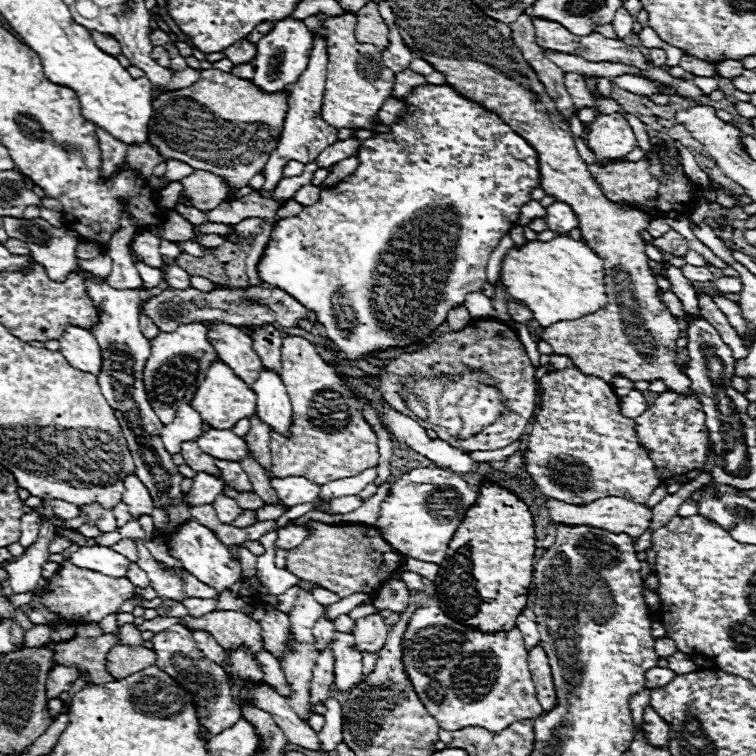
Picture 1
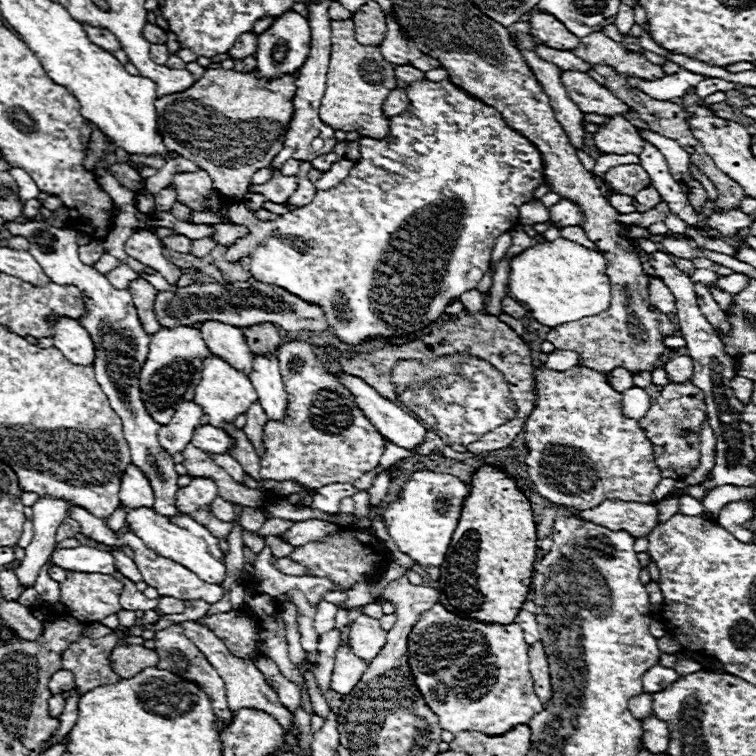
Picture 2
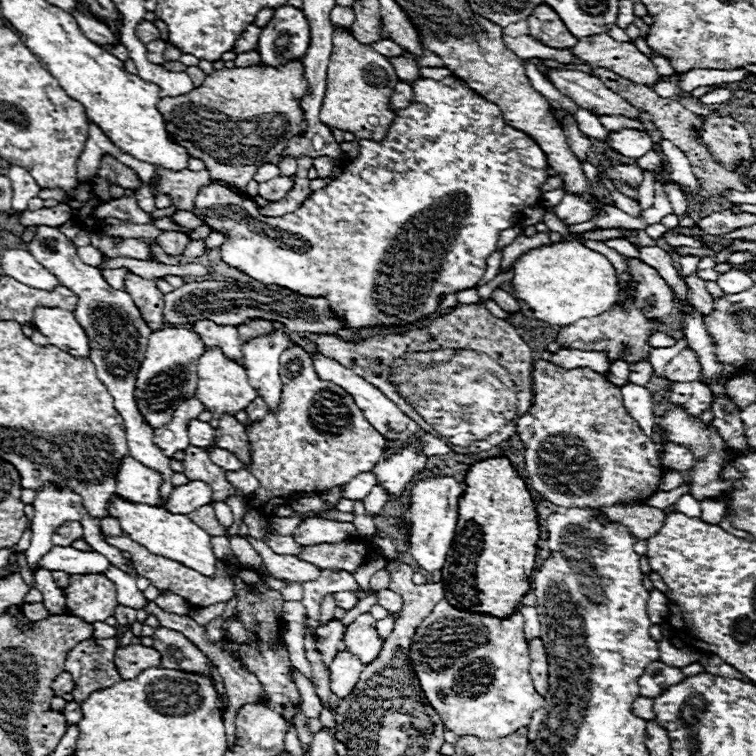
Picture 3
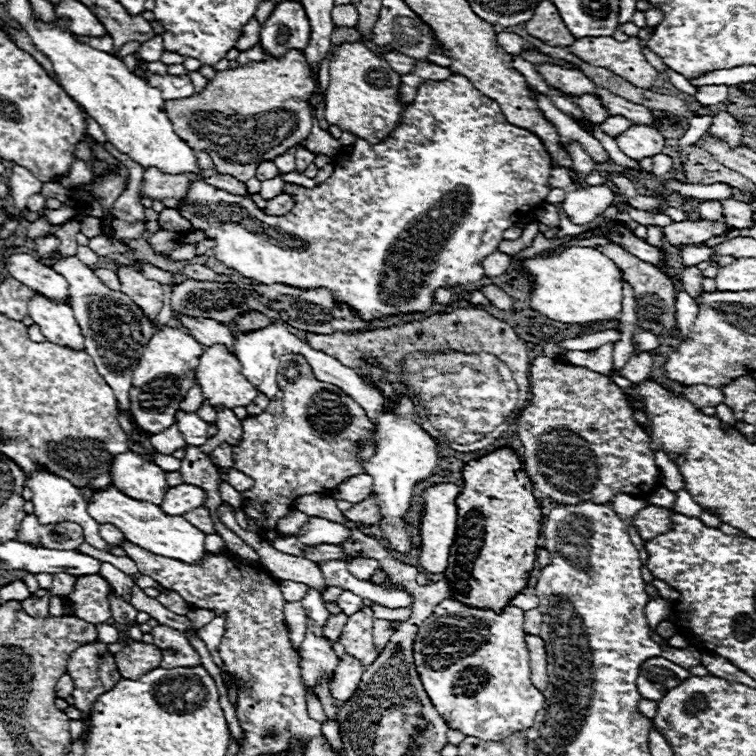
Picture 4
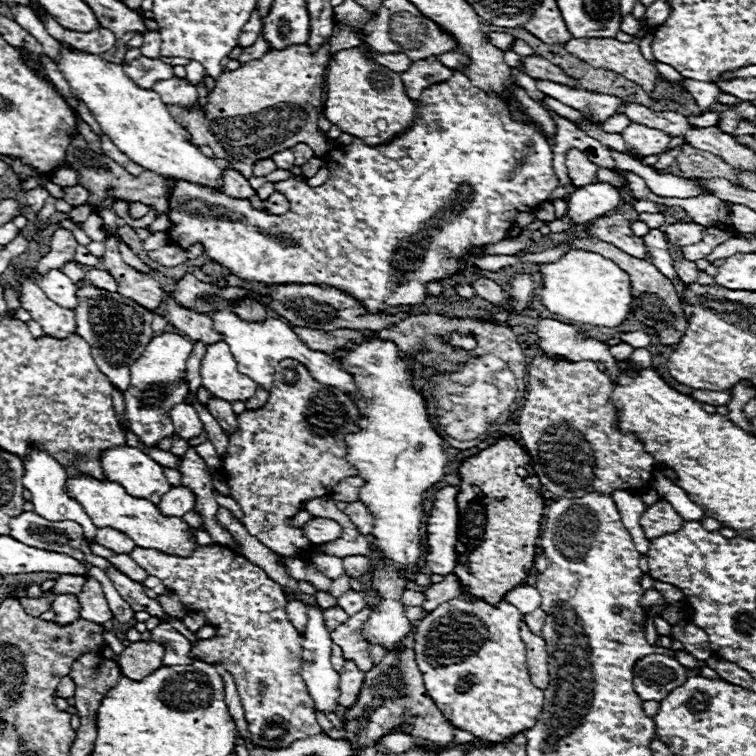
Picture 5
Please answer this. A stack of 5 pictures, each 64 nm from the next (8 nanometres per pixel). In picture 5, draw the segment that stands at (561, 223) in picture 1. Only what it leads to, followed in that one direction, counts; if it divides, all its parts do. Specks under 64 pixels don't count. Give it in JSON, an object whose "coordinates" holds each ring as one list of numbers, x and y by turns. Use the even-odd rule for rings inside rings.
{"coordinates":[[596,182,586,188,578,188,570,196,568,210,570,210,574,224,582,224,586,220,594,220,594,216,610,214,624,204,626,204,626,200,620,194,620,190,616,190,610,184]]}

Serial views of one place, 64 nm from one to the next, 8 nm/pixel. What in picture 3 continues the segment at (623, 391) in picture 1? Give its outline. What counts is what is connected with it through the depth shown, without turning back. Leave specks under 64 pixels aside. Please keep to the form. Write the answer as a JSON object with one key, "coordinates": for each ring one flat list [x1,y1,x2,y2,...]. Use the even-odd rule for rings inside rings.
{"coordinates":[[618,358,610,370,606,372,606,378,612,380,616,386,622,386,624,382,628,382,628,362,624,358]]}

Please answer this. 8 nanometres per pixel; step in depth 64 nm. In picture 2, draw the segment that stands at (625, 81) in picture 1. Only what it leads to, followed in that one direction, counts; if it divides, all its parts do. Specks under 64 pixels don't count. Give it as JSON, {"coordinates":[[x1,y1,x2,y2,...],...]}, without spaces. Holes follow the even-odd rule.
{"coordinates":[[680,70,672,76,664,76,662,80,632,80,632,78,626,78,628,82,632,82,636,88,642,88,648,96,654,96,658,100,672,100,672,98,682,98,686,90,690,88,696,88,698,82,706,80,708,76,702,76,702,74,694,74,694,72,688,72,688,70]]}

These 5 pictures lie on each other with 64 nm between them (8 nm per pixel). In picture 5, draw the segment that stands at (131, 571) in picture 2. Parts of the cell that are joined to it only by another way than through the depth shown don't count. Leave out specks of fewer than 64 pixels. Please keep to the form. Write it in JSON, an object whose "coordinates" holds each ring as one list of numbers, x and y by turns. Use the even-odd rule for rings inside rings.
{"coordinates":[[40,444,30,446,28,448,28,458,24,460,22,484,32,494,30,502,34,504,34,512,38,512,38,516,42,516,46,520,54,520,54,522,58,522,58,520,74,520,74,522,82,524,84,536,88,540,96,540,96,528,90,524,90,518,82,512,82,506,64,492,64,482,66,482,66,472,62,472,62,466]]}

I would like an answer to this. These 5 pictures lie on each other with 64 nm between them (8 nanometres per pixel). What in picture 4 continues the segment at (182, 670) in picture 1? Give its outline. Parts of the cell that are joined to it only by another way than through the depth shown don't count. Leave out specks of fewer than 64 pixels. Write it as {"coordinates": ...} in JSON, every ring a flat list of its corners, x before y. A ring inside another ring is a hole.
{"coordinates":[[158,624,152,628,154,644,162,648,162,662,160,668,174,668,174,666,198,666,200,656,194,652,186,636,170,626]]}

